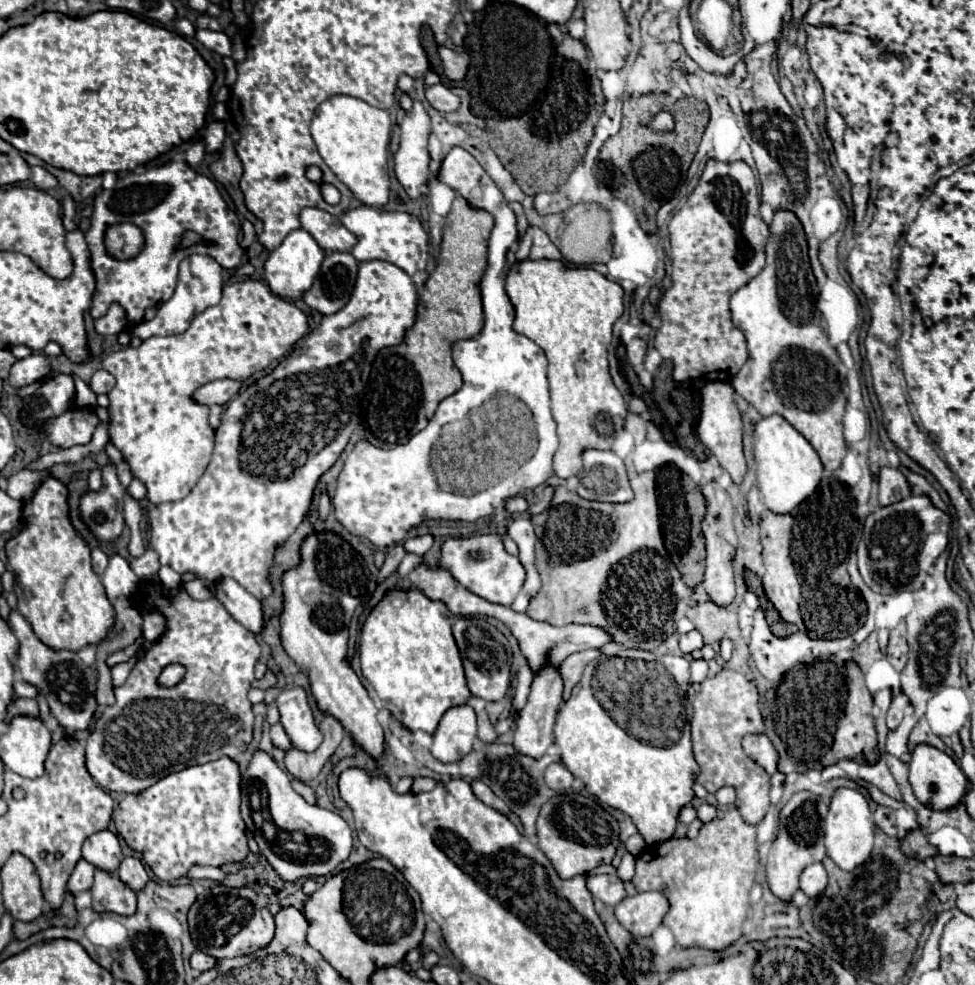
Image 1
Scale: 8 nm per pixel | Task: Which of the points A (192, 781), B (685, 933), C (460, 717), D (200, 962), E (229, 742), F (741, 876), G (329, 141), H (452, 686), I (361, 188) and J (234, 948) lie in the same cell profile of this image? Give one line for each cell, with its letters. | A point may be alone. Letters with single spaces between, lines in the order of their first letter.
A
B F
C
D
E
G I
H
J

